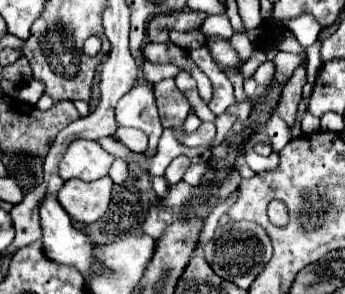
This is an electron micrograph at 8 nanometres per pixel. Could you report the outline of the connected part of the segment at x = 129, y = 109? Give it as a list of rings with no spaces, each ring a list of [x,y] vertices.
[[[137,81],[117,103],[115,117],[119,125],[123,127],[137,127],[149,135],[148,148],[145,155],[155,155],[157,141],[163,133],[157,105],[155,105],[155,93],[153,93],[151,81]]]

